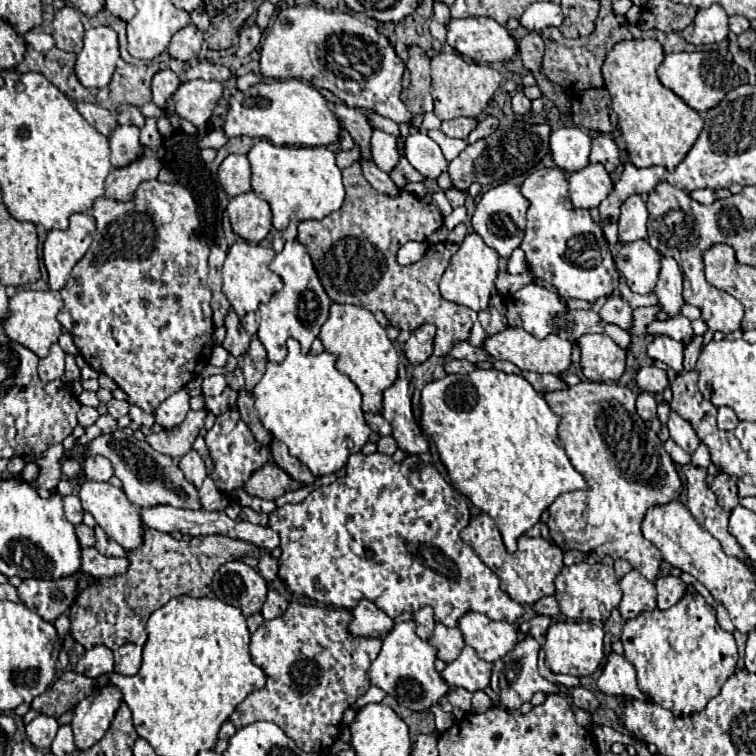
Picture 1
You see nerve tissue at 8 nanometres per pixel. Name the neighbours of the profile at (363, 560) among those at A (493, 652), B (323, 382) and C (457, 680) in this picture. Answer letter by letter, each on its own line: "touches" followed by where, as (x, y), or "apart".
A: touches (486, 616)
B: touches (350, 455)
C: apart

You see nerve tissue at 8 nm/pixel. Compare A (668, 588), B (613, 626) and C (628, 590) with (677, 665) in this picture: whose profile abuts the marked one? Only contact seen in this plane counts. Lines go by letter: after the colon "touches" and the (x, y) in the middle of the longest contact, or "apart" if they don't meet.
A: touches (673, 604)
B: touches (621, 629)
C: touches (640, 614)

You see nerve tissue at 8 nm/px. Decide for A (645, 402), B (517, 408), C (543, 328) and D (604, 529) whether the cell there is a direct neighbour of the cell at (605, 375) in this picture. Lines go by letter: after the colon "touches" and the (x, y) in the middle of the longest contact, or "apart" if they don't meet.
A: apart
B: apart
C: touches (604, 334)
D: touches (599, 381)

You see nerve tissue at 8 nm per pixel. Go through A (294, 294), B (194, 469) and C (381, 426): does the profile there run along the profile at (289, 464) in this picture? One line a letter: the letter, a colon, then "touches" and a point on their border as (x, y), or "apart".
A: apart
B: apart
C: apart

